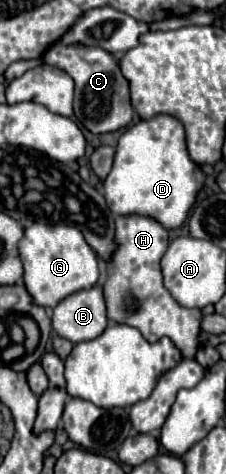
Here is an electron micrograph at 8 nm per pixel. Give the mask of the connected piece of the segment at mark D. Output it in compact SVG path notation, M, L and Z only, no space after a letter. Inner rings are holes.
M154 115L120 135L114 167L104 181L104 197L114 213L148 215L166 229L176 229L186 221L204 179L204 171L188 155L184 125L176 117Z

